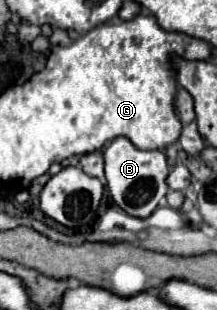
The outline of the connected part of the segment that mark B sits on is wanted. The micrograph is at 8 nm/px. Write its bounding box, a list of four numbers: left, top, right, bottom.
[104,138,168,218]

